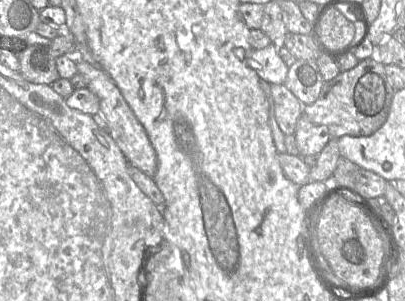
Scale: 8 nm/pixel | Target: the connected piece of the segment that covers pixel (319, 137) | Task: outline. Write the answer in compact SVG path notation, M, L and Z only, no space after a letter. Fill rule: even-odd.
M304 112L296 123L294 136L299 156L318 155L331 138L325 125L312 123Z

